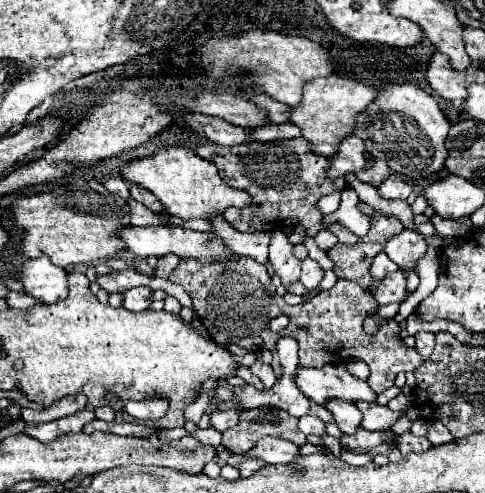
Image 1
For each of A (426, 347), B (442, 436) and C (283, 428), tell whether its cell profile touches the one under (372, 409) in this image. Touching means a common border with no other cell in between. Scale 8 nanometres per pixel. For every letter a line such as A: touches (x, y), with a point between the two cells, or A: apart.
A: apart
B: apart
C: apart

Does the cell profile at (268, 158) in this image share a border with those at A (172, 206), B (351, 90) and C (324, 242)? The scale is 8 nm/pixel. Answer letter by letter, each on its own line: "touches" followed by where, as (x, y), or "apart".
A: touches (227, 182)
B: touches (311, 149)
C: touches (328, 231)

